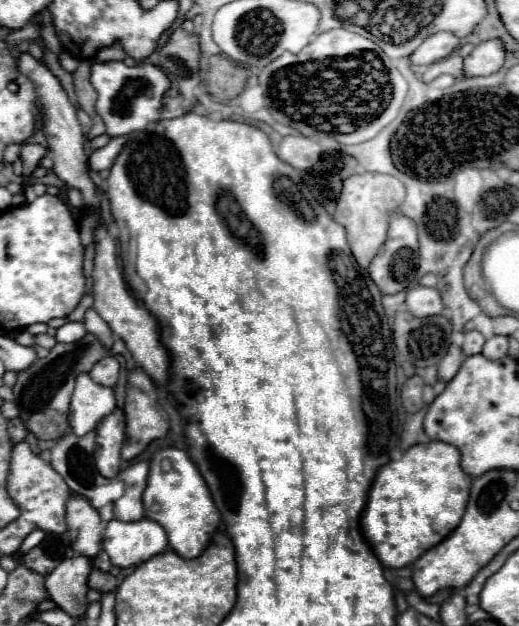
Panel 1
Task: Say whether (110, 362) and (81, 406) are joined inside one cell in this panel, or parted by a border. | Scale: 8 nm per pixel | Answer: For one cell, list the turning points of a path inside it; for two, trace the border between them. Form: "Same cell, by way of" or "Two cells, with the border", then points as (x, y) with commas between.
Two cells, with the border (89, 372), (90, 377), (96, 383), (114, 388)

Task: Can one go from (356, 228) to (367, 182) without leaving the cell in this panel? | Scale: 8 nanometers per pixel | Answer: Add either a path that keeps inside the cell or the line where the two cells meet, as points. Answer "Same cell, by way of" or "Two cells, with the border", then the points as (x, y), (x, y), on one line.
Same cell, by way of (362, 205)

